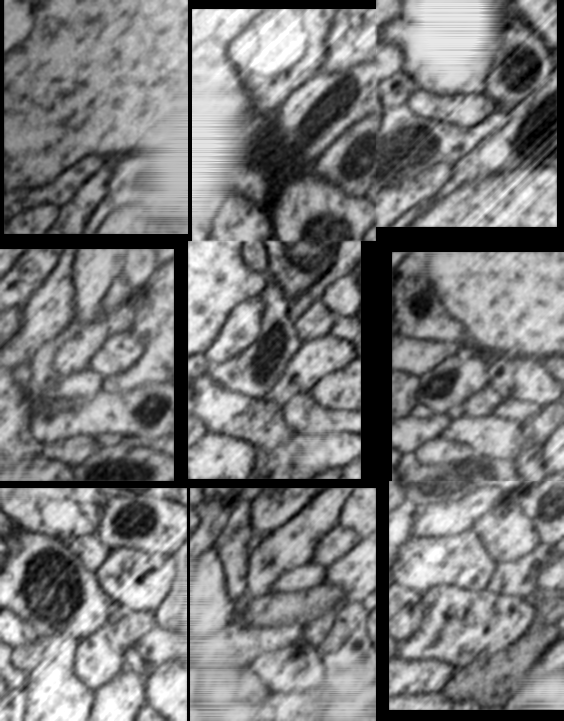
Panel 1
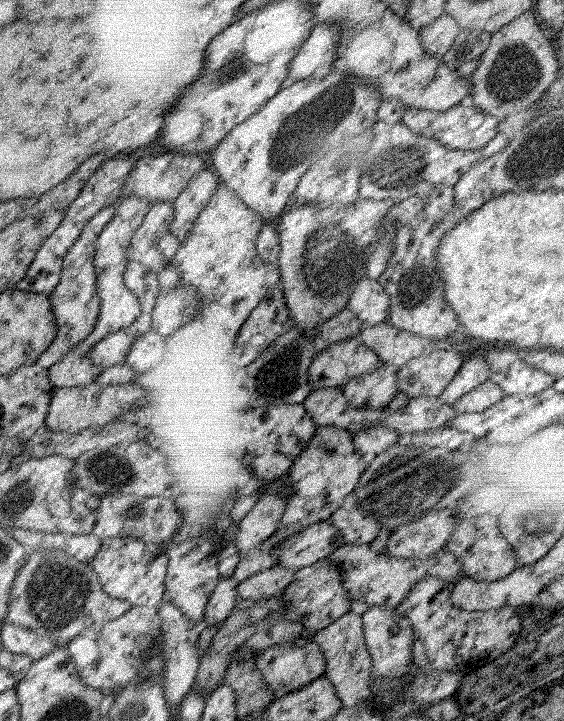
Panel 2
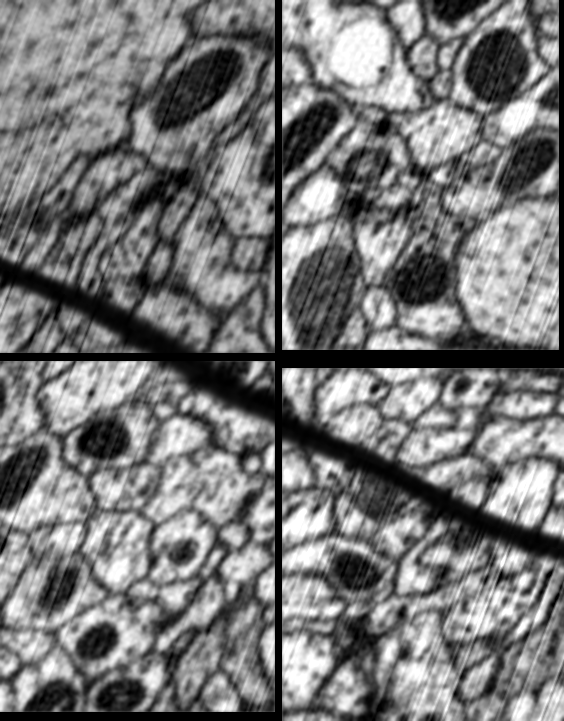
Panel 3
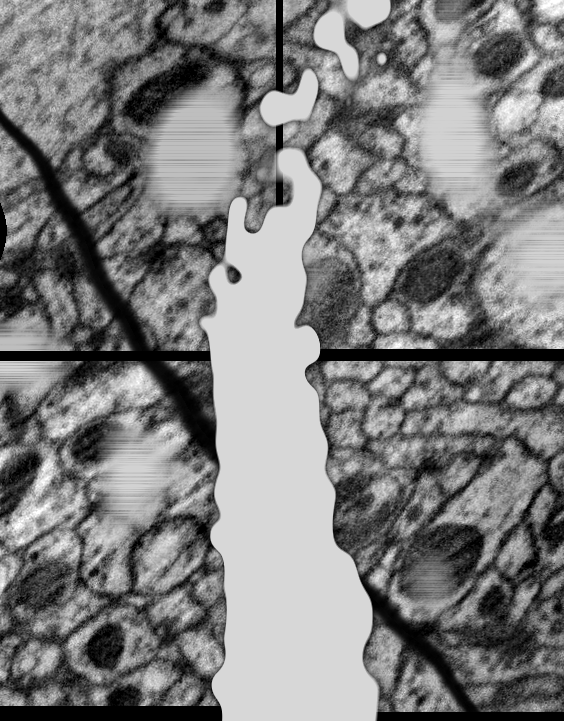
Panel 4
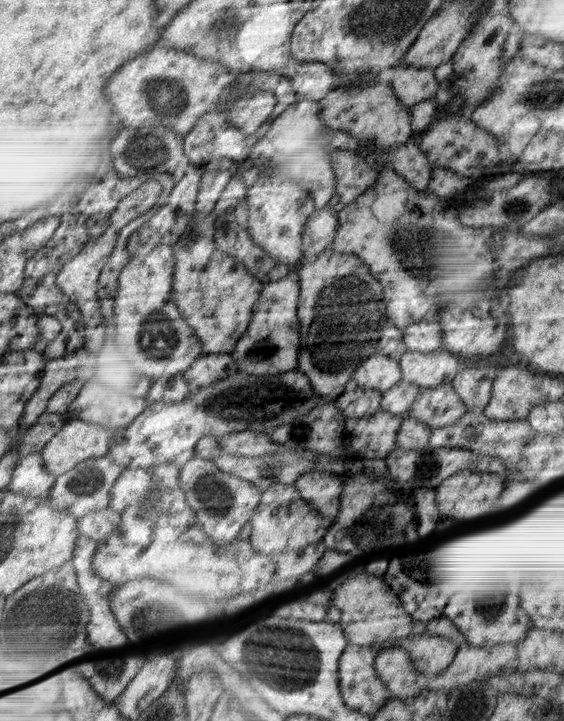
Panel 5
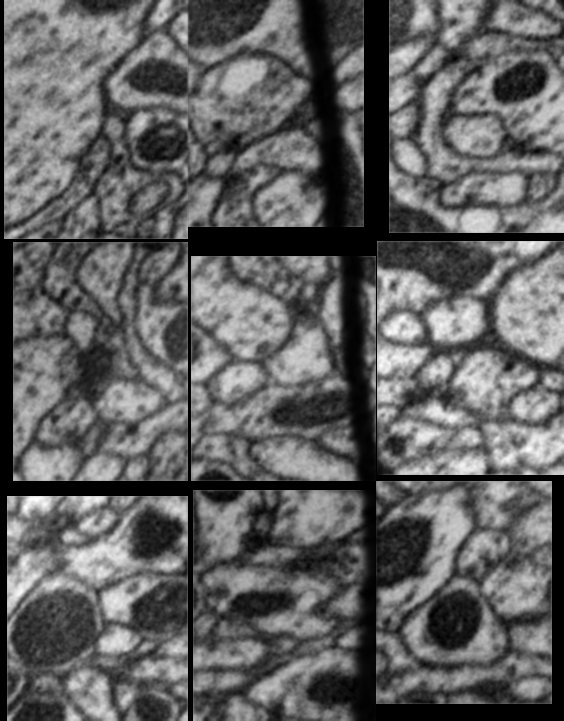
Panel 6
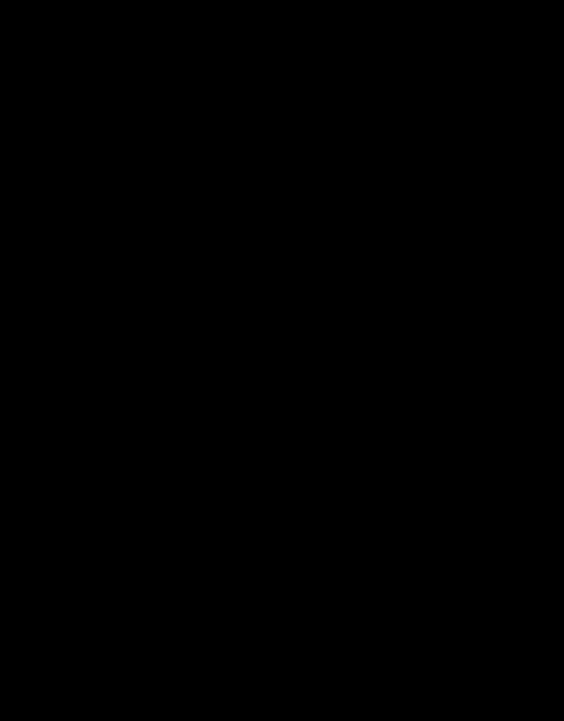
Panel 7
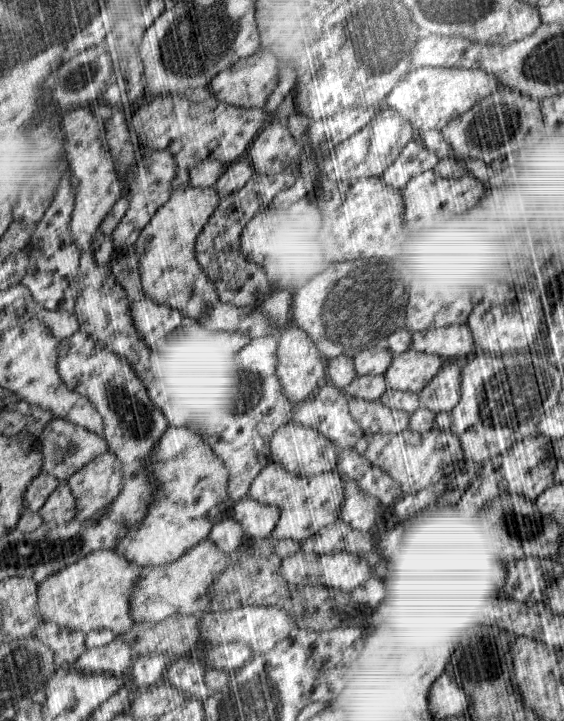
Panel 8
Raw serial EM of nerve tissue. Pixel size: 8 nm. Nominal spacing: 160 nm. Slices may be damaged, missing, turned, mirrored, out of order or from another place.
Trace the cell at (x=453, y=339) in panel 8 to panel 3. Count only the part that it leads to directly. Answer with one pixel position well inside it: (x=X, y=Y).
(x=378, y=305)

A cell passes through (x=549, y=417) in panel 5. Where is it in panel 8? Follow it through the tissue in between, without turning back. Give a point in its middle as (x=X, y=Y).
(x=562, y=421)

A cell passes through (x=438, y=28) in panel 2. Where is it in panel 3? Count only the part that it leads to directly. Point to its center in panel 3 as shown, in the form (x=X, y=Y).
(x=422, y=58)

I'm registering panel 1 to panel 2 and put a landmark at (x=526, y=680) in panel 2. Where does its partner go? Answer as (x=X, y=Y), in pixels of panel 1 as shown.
(x=539, y=668)

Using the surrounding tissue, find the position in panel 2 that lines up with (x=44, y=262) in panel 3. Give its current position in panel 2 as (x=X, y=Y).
(x=63, y=246)

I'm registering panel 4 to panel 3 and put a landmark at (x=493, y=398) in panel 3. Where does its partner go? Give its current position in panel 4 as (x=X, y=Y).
(x=490, y=378)

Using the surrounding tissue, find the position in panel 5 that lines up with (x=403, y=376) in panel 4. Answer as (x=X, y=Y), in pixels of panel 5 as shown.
(x=421, y=388)

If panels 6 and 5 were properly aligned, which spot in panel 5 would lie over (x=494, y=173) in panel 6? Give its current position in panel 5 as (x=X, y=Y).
(x=504, y=190)

